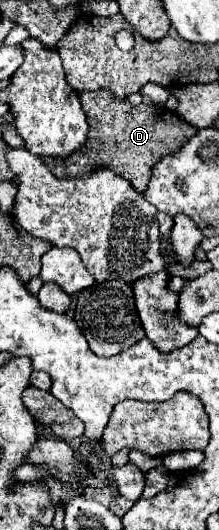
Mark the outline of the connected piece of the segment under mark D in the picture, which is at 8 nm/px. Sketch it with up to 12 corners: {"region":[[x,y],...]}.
{"region":[[81,92],[91,126],[59,180],[109,168],[145,194],[153,166],[197,132],[163,106]]}

